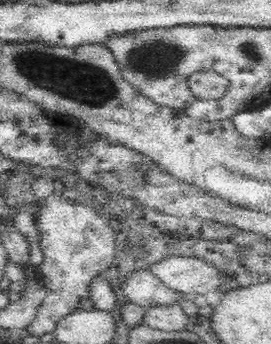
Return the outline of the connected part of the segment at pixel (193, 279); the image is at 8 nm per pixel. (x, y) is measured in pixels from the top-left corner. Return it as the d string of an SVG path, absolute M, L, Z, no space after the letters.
M173 256L150 268L169 288L185 296L204 295L210 297L214 290L225 284L225 276L219 268L209 266L199 258Z

